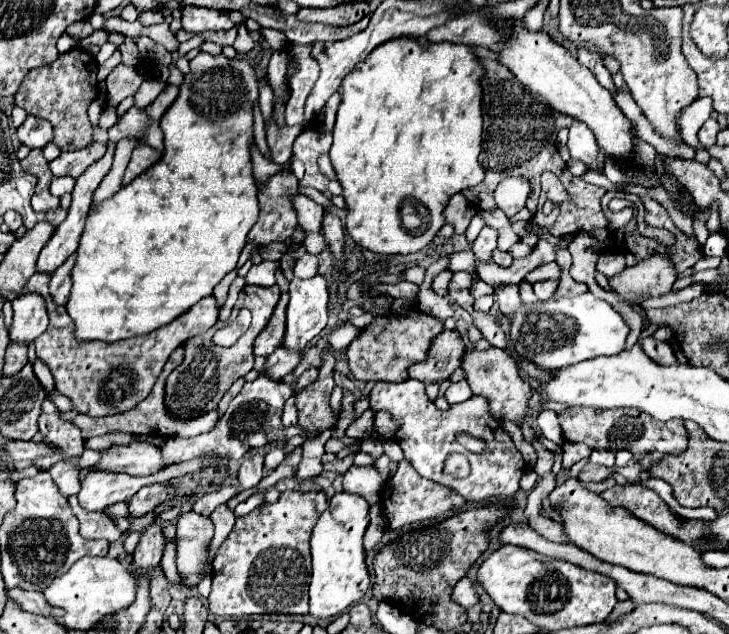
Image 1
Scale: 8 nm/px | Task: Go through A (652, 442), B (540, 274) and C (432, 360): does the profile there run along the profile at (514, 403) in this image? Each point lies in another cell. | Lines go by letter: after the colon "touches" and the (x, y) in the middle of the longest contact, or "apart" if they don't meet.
A: apart
B: apart
C: touches (462, 357)

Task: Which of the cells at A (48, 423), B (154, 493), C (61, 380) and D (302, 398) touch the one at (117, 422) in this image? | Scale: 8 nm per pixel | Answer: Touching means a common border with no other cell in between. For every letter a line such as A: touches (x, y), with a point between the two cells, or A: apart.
A: touches (79, 428)
B: apart
C: touches (140, 400)
D: apart

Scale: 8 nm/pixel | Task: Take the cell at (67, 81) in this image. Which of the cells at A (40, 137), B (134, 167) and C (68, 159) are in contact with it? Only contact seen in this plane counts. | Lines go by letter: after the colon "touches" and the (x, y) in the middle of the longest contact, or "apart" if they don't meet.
A: touches (45, 120)
B: apart
C: touches (78, 150)

